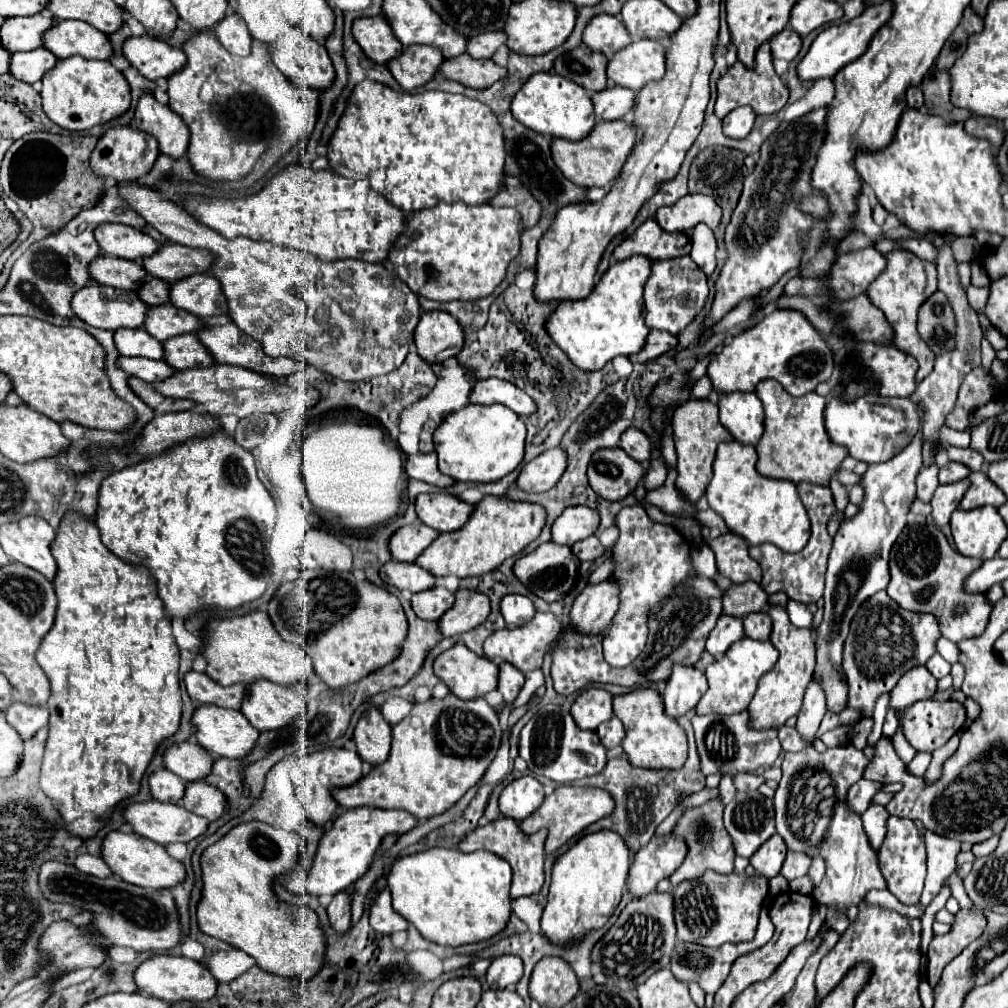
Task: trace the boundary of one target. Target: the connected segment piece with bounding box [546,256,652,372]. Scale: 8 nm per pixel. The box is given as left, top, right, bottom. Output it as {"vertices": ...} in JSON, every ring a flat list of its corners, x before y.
{"vertices":[[628,258,608,268,592,294,584,300,568,300,558,304,552,318,546,322,548,334,568,354,568,358,586,372,602,370,616,356,632,356,642,350,650,328,644,320,642,290,650,276,648,258]]}

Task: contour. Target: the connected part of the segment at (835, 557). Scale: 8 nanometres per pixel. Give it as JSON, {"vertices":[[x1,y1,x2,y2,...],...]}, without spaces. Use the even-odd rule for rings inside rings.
{"vertices":[[916,434,916,438,900,452,896,454,896,458,884,462,884,464,876,464,876,466,868,466,868,472,862,476,862,488,866,492,864,502,862,502,862,512,856,514,854,518,844,520,838,526,838,532,834,534,834,542,832,542,832,550,828,556,828,570,826,570,826,588,824,588,824,618,816,630,816,668,814,668,814,680,818,680,818,684,822,686,824,694,826,694,826,706,830,714,840,714,846,708,846,700,848,700,848,684,842,678,842,672,838,670,838,666,842,664,842,648,844,648,844,640,848,636,850,630,850,622,854,618,854,614,858,612,858,608,876,592,884,590,890,582,890,574,888,574,888,554,892,544,896,542,896,538,900,536,902,528,906,526,906,512,910,510,910,504,916,496,916,474,922,468,922,442,920,442,920,434]]}

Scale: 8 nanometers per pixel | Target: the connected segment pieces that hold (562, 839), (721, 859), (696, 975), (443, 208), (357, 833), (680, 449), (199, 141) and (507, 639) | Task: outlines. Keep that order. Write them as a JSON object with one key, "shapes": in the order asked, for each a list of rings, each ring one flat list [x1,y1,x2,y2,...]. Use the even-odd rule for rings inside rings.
{"shapes":[[[560,786,556,788,550,796,546,796,544,806,532,814,532,818,526,818,520,822,524,834,534,834,540,828,548,828,548,838,546,838,546,854,552,854,560,846,564,846,570,838,578,836,584,828,590,824,610,816,614,812,614,798,604,792,602,788,580,788,580,786]],[[710,800,700,808,688,810,682,820,678,822,678,826,674,828,674,834,682,836,688,842,688,856,682,862,682,866,670,876,672,886,678,886,684,880,694,880,700,878,706,870,714,870,716,874,730,874,734,870,734,848,732,848,732,840,722,824,722,804,720,800]],[[764,906,762,912,760,912,760,924,758,924,758,932,756,932,756,938,750,940,750,942,740,942,740,944,724,944,720,948,704,948,704,946,696,946,696,944,678,944,674,954,672,954,672,962,670,962,670,970,674,972,674,976,682,982,698,982,700,988,706,992,706,994,716,994,716,990,724,984,724,980,728,978,730,974,730,966,732,962,742,956,742,954,748,954,760,946,764,946,774,934,774,924,768,916,768,908]],[[440,202,434,208,408,214,406,230,394,244,390,262,418,296,436,302,480,300,490,296,504,280,508,264,520,252,522,230,520,212,516,208]],[[352,808,344,810,340,816,330,822,330,826,324,828,324,836,320,840,314,866,310,872,290,872,286,874,284,886,292,892,308,892,316,896,334,896,342,890,346,890,350,884,354,884,358,878,362,878,372,860,374,854,380,848,380,842,388,834,402,836,418,826,418,818,404,810,382,810,382,808]],[[688,398,686,402,682,402,672,416,672,428,674,428,674,444,676,444,676,454,678,454,676,488,688,502,694,504,704,494,704,490,712,478,712,462,714,462,716,446,720,442,732,442,734,438,720,424,718,406,712,400]],[[208,32,194,34,182,50,188,56,188,64,182,72,168,78,168,106,190,130,188,160,192,170,214,182,240,180,254,170,256,160,270,146,278,144,278,136,282,132,280,118,266,100,262,100,246,82,236,78,232,56,216,38,210,38],[204,82,214,88,214,108,200,98],[236,102,242,102,242,106]],[[538,612,532,622,524,624,524,626,516,626,516,628,504,628,504,630,498,630,494,634,488,636,488,640,484,642,484,654,486,656,500,656,504,658,506,662,510,662,512,666,516,666,520,672,530,672,530,670,536,670,542,666,542,660,544,660,544,654,548,652,548,646,550,642,556,640,556,636,560,634,562,630,562,622,550,614,550,612]]]}

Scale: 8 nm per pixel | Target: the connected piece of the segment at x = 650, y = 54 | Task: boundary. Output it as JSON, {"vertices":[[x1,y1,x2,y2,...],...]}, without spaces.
{"vertices":[[636,40,616,52,608,62,608,78,612,84,638,92,648,82,656,82,666,74,666,48,660,42]]}

